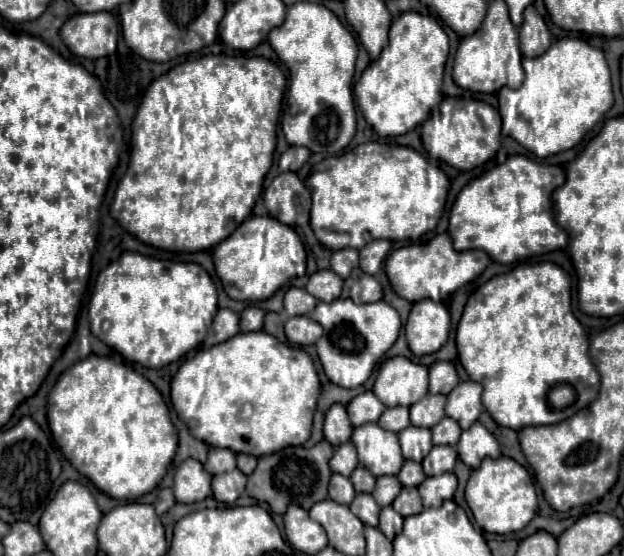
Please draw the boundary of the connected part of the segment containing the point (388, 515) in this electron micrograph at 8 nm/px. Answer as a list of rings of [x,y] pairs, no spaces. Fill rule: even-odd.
[[[383,506],[381,514],[379,514],[379,530],[389,540],[393,540],[395,534],[401,532],[401,526],[403,526],[403,516],[399,516],[391,506]]]

